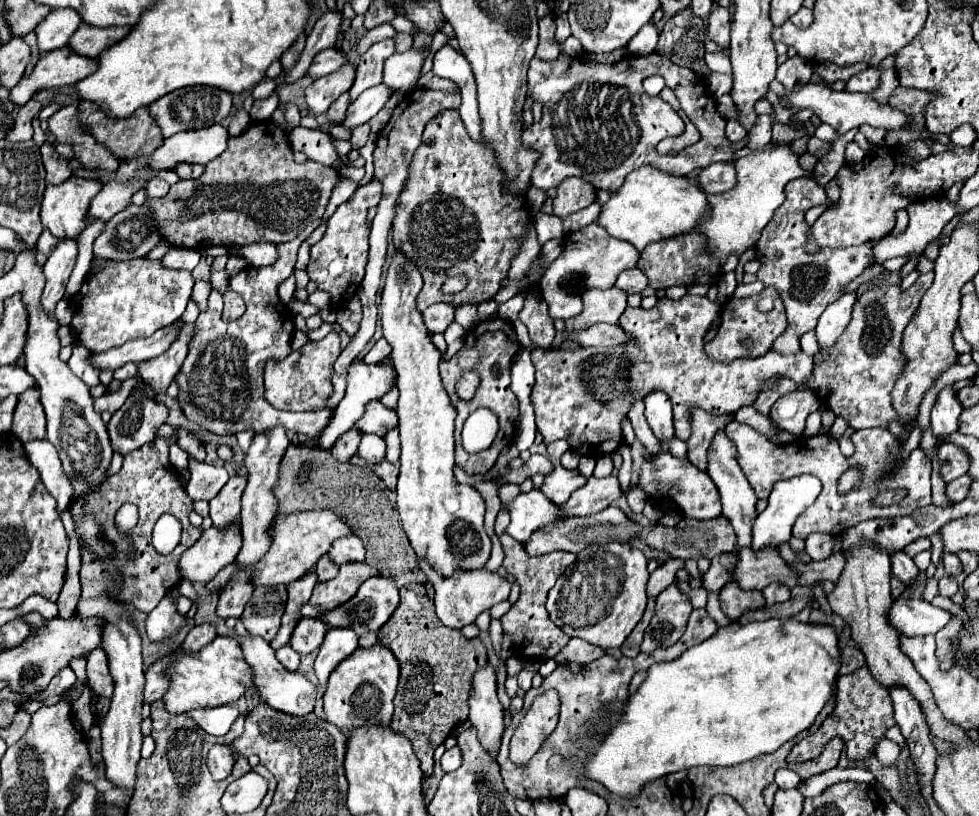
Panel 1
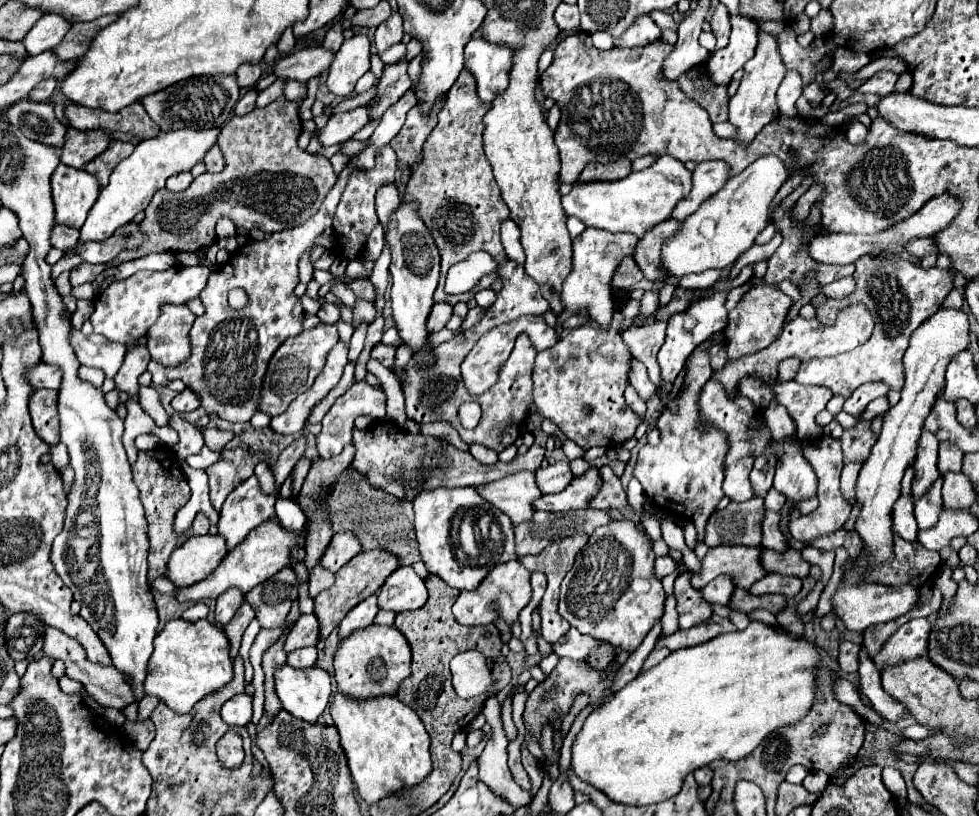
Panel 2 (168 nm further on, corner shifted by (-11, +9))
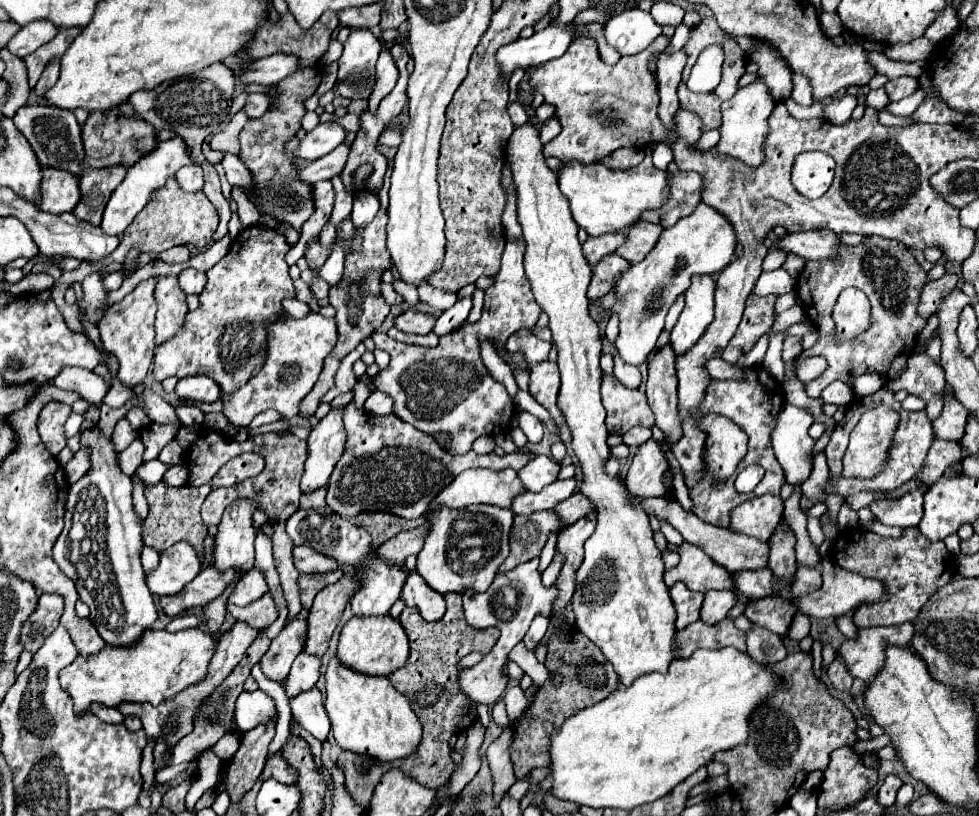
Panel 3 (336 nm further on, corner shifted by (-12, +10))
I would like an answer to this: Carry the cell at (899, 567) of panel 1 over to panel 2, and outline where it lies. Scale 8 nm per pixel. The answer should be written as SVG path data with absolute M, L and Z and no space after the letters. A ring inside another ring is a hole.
M912 463L908 465L906 473L904 473L904 485L902 485L902 497L894 503L894 509L892 509L892 521L894 521L894 531L914 543L916 541L916 535L918 535L918 525L916 525L916 519L914 519L914 503L912 503L912 497L910 497L910 485L912 485L912 479L914 479L914 467Z

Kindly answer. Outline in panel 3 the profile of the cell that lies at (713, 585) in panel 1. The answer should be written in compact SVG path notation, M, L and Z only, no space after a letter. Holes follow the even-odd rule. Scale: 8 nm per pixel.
M711 590L705 594L703 606L701 606L701 620L705 624L717 624L719 620L727 618L727 612L733 608L735 604L735 594L731 590Z

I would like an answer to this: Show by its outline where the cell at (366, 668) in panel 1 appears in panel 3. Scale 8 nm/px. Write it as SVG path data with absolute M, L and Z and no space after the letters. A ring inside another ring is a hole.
M353 616L341 630L337 656L349 668L371 674L371 676L389 676L393 670L405 666L409 658L409 640L397 618L387 616Z

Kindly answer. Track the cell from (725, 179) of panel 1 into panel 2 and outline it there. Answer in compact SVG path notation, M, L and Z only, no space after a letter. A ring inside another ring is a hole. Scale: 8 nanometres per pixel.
M706 161L700 163L694 171L692 171L692 191L686 199L682 199L674 213L672 219L684 221L688 215L692 215L702 201L706 201L708 197L712 197L714 193L718 193L722 189L722 185L728 181L730 169L726 169L726 161Z

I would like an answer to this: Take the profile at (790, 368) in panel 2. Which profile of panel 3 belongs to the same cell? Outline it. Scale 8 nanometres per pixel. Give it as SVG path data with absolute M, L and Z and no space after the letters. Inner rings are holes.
M787 336L785 342L783 342L783 360L785 360L785 362L795 360L801 352L803 352L801 338L797 338L797 336Z

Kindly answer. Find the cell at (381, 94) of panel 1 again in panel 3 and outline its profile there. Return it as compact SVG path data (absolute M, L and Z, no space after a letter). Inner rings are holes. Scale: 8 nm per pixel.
M325 122L305 134L301 140L295 158L297 160L319 160L321 156L335 150L345 138L345 130L337 122Z

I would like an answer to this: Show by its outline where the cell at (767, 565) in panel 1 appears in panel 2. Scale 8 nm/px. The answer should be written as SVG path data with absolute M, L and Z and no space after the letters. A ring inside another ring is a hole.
M720 545L720 547L710 549L702 561L702 571L694 573L694 577L692 577L694 589L702 589L704 585L708 585L714 577L718 577L722 573L732 575L734 585L738 585L742 589L750 589L756 581L770 575L762 567L762 561L760 561L762 551L764 551L764 547L760 547L760 545L758 547Z

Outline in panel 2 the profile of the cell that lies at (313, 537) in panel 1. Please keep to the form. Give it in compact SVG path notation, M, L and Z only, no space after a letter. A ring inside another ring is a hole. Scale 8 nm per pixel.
M274 519L258 525L258 529L254 529L246 541L238 543L228 555L226 559L216 567L216 571L206 577L204 581L198 581L186 589L178 591L178 601L202 601L202 599L218 599L226 589L240 589L242 593L248 593L254 585L260 585L262 581L268 581L270 577L274 577L274 573L278 573L280 569L292 567L292 549L294 547L302 547L306 543L304 535L298 533L290 533L288 529L282 529L282 523Z

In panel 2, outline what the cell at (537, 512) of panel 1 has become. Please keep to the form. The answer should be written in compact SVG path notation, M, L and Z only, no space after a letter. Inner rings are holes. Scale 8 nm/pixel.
M530 471L514 473L476 489L488 503L492 503L496 509L506 513L512 525L530 521L530 517L536 511L532 503L542 495L542 491L534 481L534 473Z

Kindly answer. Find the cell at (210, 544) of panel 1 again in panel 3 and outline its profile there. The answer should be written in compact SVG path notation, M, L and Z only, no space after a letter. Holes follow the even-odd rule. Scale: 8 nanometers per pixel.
M177 542L159 554L159 564L147 574L147 586L155 596L177 594L199 574L201 562L191 544Z

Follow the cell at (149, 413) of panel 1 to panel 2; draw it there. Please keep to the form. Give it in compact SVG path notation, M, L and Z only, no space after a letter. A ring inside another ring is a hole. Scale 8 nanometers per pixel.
M190 391L190 393L180 393L180 397L174 397L172 399L172 407L176 409L176 407L180 407L178 411L184 411L184 407L190 407L188 411L194 411L196 407L200 407L200 401L198 401L198 397Z

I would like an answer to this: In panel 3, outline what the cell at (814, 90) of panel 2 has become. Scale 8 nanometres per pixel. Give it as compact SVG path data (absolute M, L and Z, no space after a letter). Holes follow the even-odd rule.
M884 88L872 89L866 96L866 105L874 109L884 109L889 104L889 98Z

